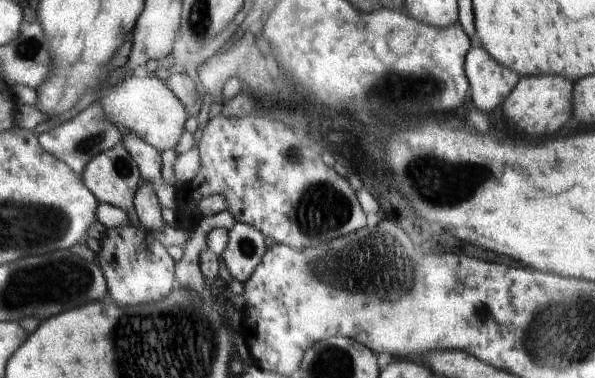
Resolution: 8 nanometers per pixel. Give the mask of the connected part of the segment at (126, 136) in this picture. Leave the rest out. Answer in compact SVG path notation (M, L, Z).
M122 130L122 144L128 149L136 165L139 166L139 173L142 180L152 182L153 179L159 179L162 175L162 153L138 137L133 131Z

